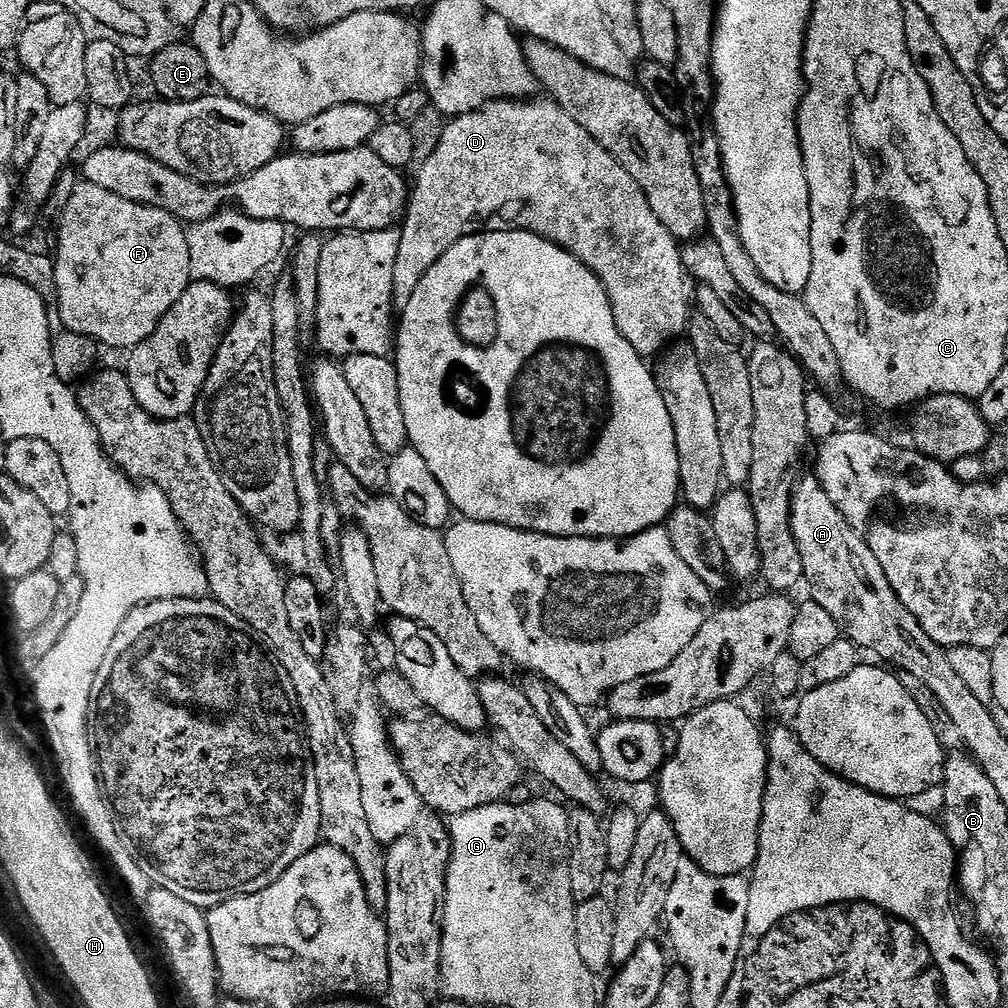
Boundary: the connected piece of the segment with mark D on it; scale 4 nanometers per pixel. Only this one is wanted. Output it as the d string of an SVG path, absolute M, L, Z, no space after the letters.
M532 98L527 102L523 100L495 100L493 104L479 108L477 112L457 116L445 123L442 142L438 142L438 150L434 150L434 154L419 165L420 173L417 174L416 184L414 180L414 187L408 197L408 206L400 228L398 262L394 262L393 305L397 309L403 310L406 302L410 302L418 282L422 282L422 278L426 278L426 270L430 270L430 266L434 266L434 262L438 262L438 258L442 258L442 254L446 254L446 250L450 250L450 246L462 242L462 238L476 236L479 232L502 232L505 230L532 232L535 236L546 238L557 244L562 250L574 254L574 258L578 258L578 262L585 264L600 279L608 295L608 301L612 304L614 322L617 330L622 334L622 338L626 338L626 342L630 342L630 346L634 346L634 350L639 356L656 358L673 341L683 337L688 330L690 288L688 292L689 281L686 279L684 263L680 257L681 245L672 237L670 230L666 230L666 226L662 226L662 222L658 222L658 214L654 214L654 210L650 210L650 202L646 198L642 186L638 186L638 182L634 182L634 178L630 178L630 174L626 174L626 170L616 161L614 154L607 152L596 139L590 134L586 134L586 130L582 130L582 126L578 126L578 122L574 122L574 118L570 118L570 114L566 114L566 110L562 110L551 99L540 99Z

